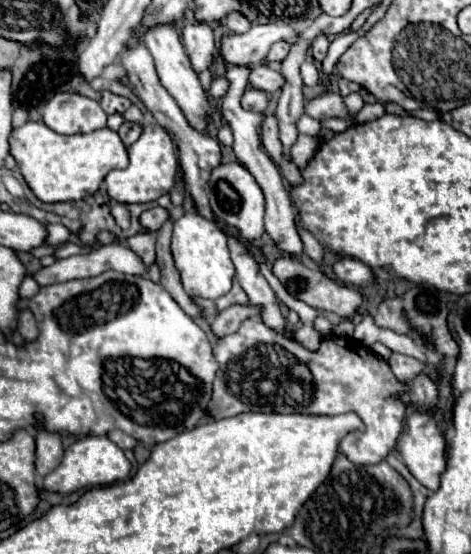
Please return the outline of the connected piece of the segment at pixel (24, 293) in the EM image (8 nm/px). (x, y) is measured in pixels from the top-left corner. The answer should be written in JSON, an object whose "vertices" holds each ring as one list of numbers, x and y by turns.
{"vertices":[[25,276,23,282,21,282,21,286,19,286,19,296,21,296,23,300,33,298,33,296,39,292,39,288,41,288,41,286,35,282,33,276]]}

